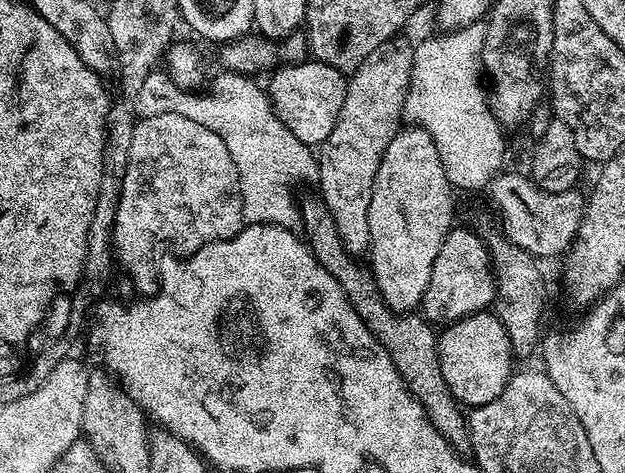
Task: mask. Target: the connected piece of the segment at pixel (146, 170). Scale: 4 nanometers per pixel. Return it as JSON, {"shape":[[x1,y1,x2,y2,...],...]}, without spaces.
{"shape":[[187,116,142,117,131,139,112,239,116,261,132,279,134,291,141,296,157,293,159,266,153,263,157,250,188,256,207,244,235,236,244,225,239,176,227,144,211,128,203,128]]}

